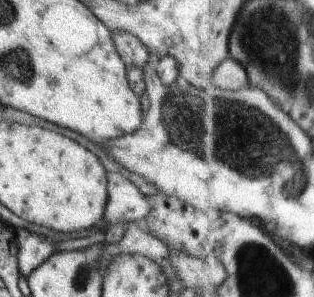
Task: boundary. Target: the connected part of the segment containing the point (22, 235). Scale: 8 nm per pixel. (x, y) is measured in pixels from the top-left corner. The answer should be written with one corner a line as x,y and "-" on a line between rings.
19,228
16,230
18,243
18,270
23,277
29,277
53,254
55,247
51,239

